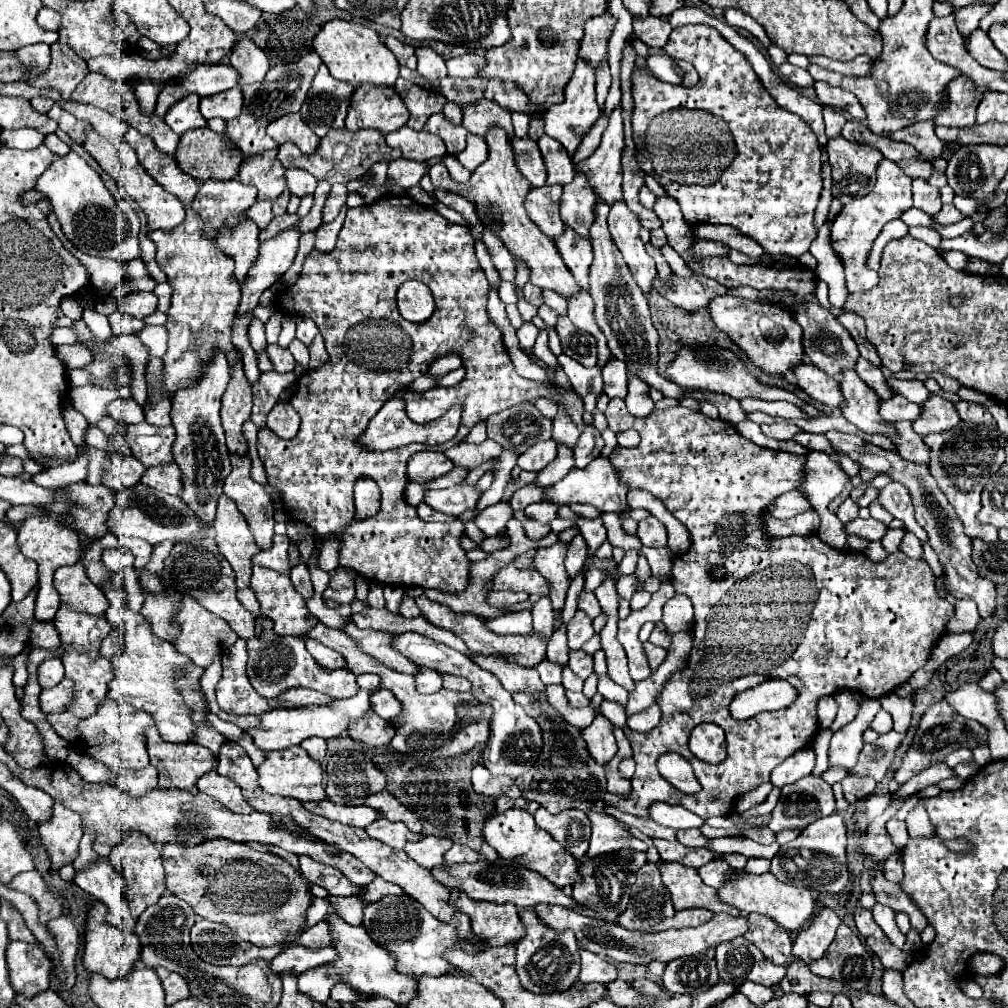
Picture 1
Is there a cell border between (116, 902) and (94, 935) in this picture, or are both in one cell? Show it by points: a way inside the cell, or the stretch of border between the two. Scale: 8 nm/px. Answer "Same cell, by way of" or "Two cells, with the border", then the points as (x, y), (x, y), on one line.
Two cells, with the border (96, 901), (101, 901), (107, 907), (108, 912), (105, 918), (113, 926), (116, 926), (117, 928), (120, 928), (121, 930), (127, 932), (134, 932)

